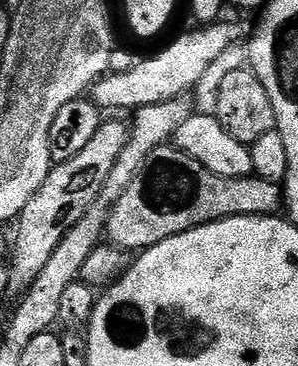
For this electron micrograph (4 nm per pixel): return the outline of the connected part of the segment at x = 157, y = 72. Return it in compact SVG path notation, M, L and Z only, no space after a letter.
M216 21L181 34L163 51L149 59L136 62L133 69L125 73L109 73L92 86L91 99L100 110L138 110L149 104L159 104L166 100L182 98L192 92L205 70L216 57L231 45L244 42L252 32L252 26L241 21Z

